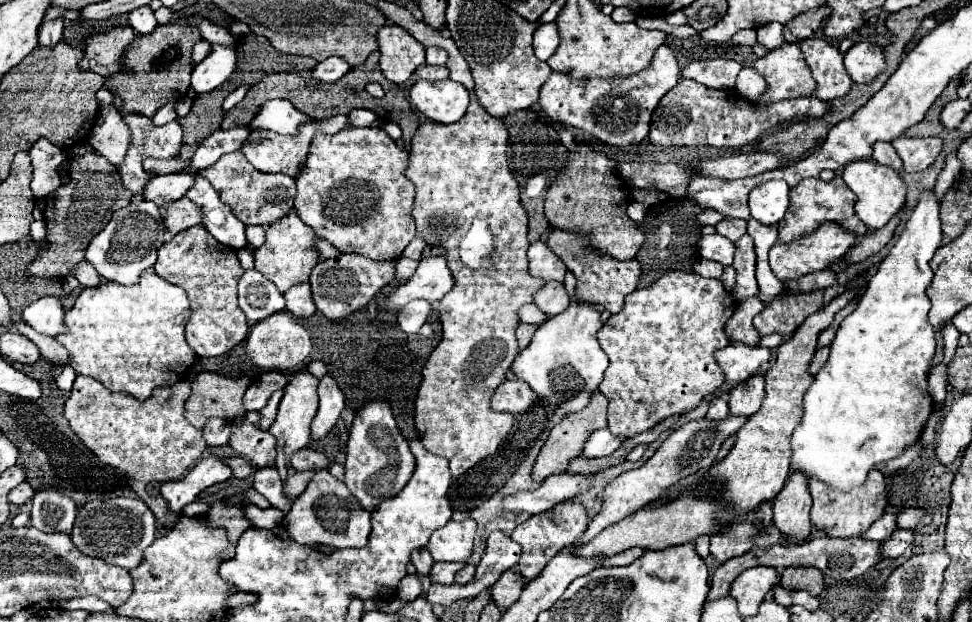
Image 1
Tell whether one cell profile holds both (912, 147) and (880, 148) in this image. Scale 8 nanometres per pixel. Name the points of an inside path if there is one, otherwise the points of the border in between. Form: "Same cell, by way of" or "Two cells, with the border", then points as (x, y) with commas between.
Two cells, with the border (892, 143), (892, 146), (896, 149), (898, 156), (900, 156), (900, 158), (902, 159), (904, 172)

